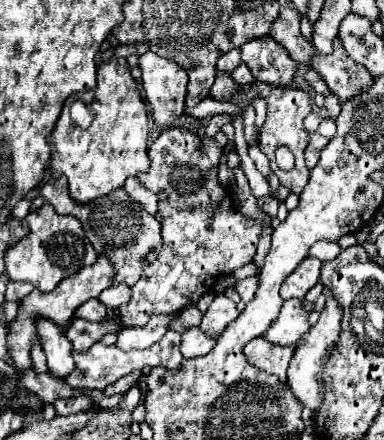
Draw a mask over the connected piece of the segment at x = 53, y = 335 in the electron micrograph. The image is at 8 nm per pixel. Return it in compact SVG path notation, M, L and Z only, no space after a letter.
M41 318L41 322L37 322L37 334L41 338L41 346L47 356L49 370L59 378L73 372L73 366L75 366L75 362L71 358L73 346L65 338L63 330L59 326L55 326L55 322Z

